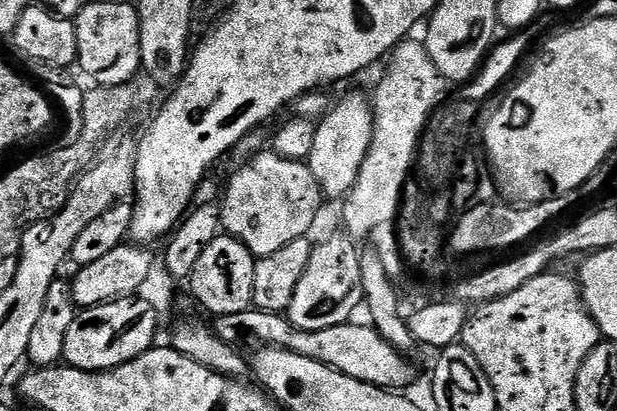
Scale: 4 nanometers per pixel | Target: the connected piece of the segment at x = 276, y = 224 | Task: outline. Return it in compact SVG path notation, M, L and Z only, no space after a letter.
M273 151L254 154L234 173L226 198L220 201L222 228L242 241L255 258L267 257L280 247L307 236L322 209L324 194L316 183L309 164L289 161Z

